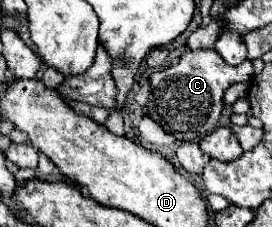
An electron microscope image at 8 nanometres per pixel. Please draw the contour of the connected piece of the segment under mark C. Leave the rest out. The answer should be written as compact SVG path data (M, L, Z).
M214 49L186 51L180 55L176 65L150 75L150 95L146 109L148 117L154 119L166 133L174 135L184 143L200 143L218 125L224 91L234 83L250 83L254 77L252 61L244 61L238 67L224 63L224 59Z

